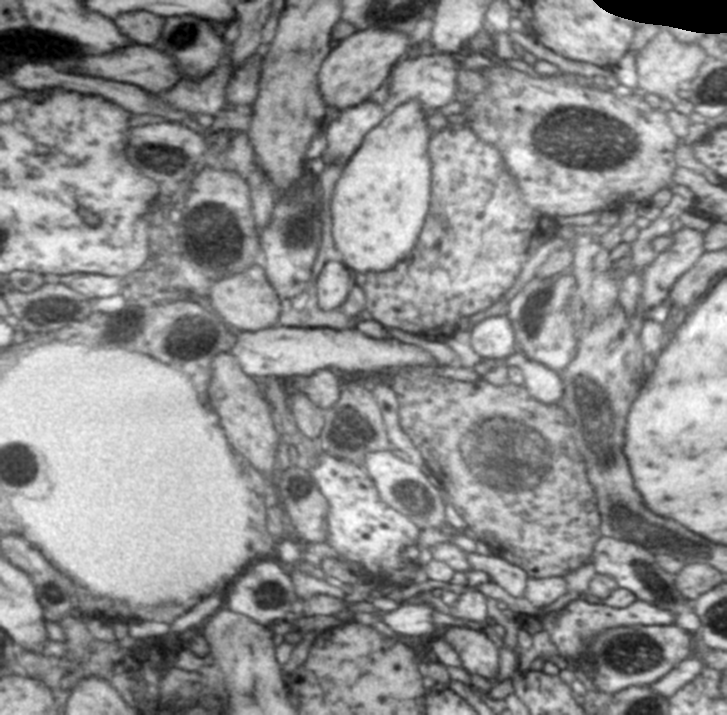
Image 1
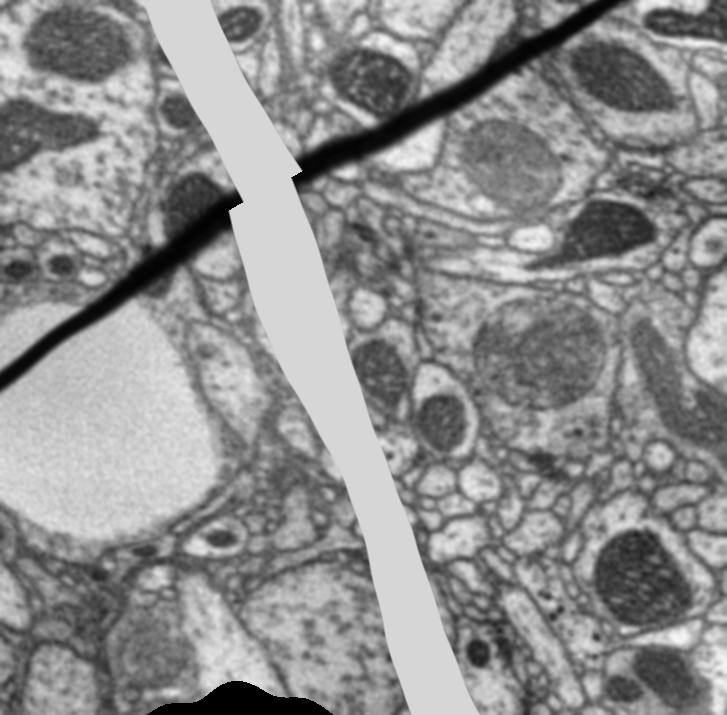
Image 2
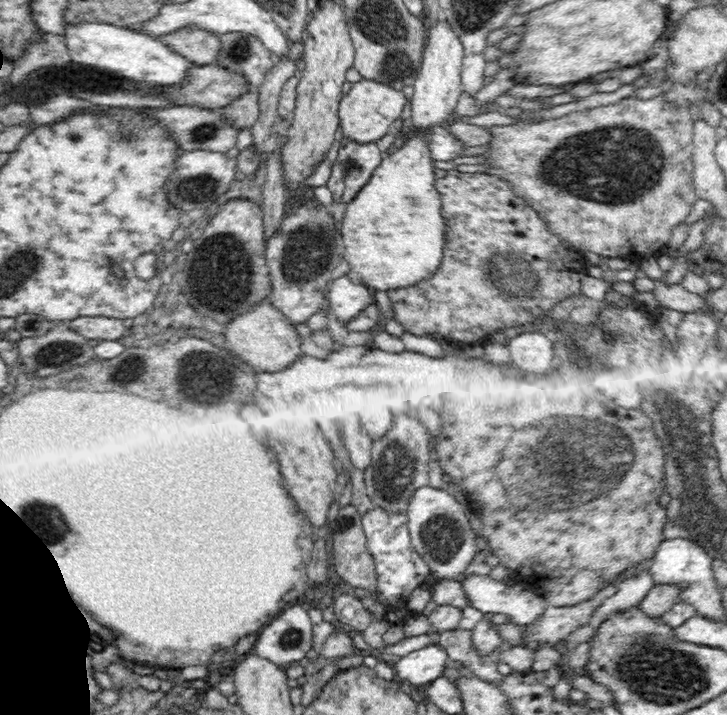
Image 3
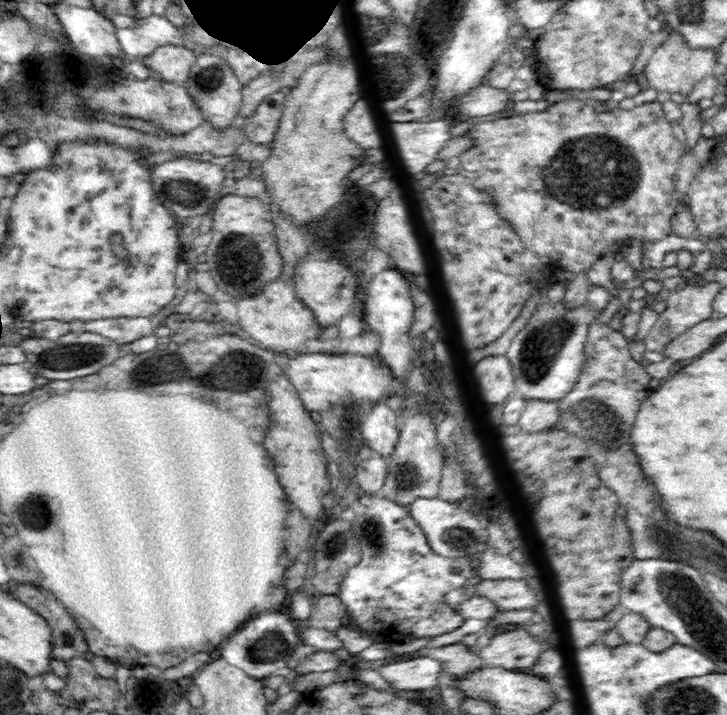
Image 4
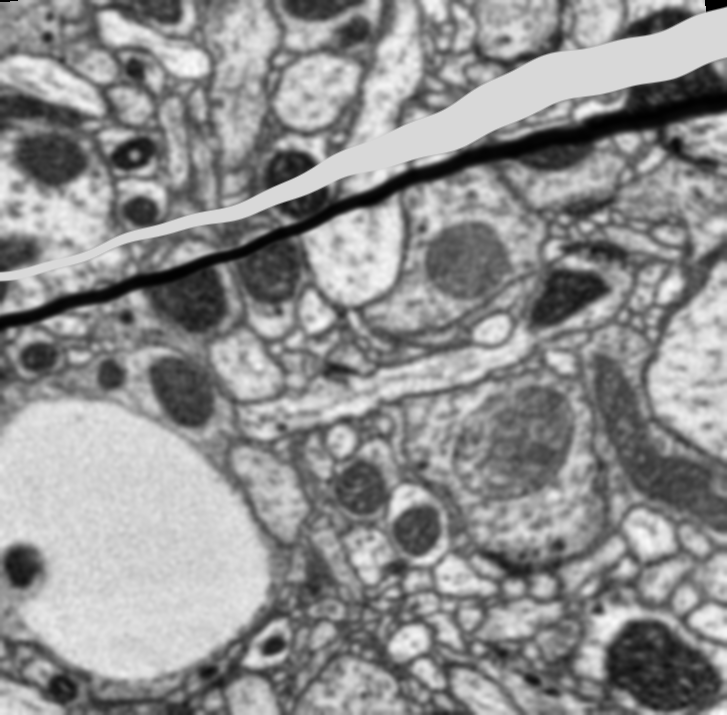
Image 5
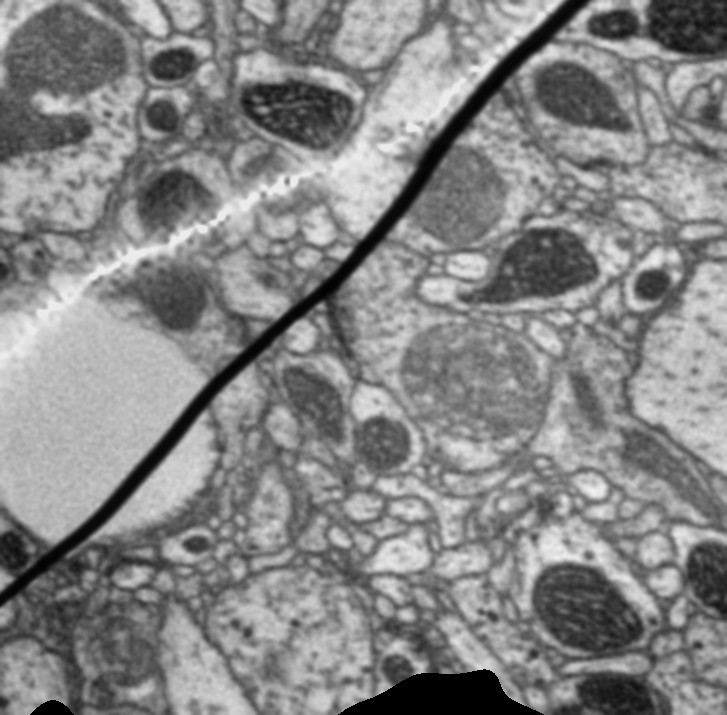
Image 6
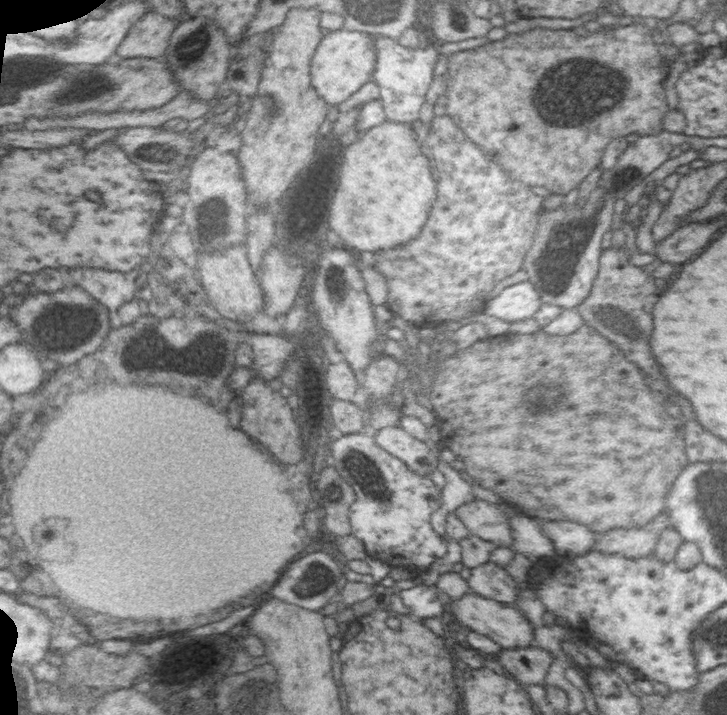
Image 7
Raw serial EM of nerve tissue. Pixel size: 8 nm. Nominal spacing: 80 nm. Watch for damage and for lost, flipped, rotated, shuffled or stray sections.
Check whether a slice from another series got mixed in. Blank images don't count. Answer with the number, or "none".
none

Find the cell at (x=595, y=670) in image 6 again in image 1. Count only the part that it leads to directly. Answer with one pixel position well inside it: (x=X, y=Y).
(x=684, y=673)

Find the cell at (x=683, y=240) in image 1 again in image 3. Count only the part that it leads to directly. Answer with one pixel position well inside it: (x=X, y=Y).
(x=698, y=329)

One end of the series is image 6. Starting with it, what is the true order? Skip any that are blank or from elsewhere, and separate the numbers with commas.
6, 2, 5, 3, 1, 4, 7

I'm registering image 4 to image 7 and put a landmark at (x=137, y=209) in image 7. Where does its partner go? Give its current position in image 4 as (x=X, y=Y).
(x=158, y=255)

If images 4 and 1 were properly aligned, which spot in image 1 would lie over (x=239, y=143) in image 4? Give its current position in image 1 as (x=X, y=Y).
(x=214, y=110)

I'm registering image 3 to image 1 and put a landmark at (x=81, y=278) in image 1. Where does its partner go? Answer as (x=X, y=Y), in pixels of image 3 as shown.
(x=86, y=322)

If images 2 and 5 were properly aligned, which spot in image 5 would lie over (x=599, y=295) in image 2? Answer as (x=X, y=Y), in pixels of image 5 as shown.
(x=564, y=364)

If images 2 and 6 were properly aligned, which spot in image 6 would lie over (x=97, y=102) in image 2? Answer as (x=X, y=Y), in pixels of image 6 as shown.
(x=80, y=106)

